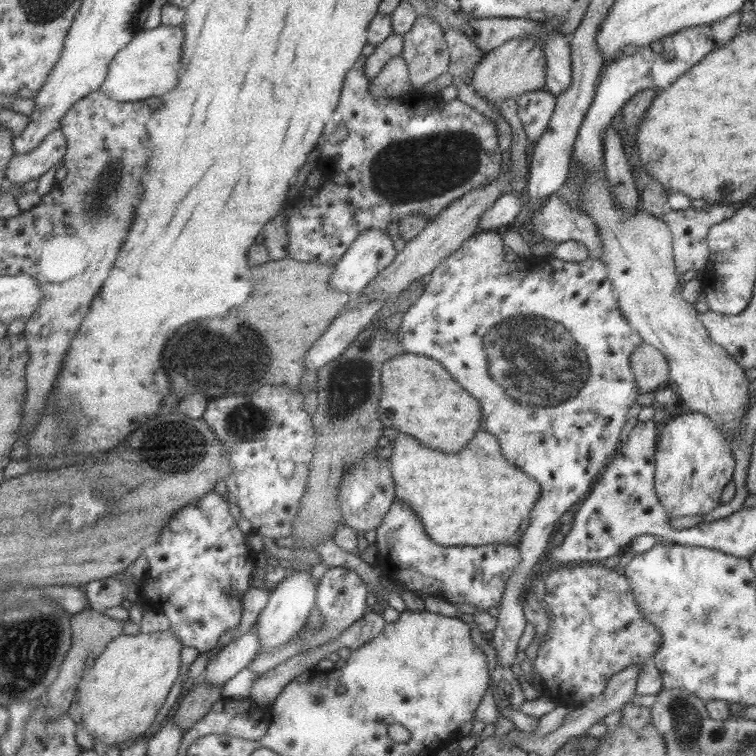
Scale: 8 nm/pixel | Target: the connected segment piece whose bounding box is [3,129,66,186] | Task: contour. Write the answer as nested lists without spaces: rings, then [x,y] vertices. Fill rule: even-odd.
[[[59,129],[52,130],[27,154],[13,154],[5,166],[5,185],[23,185],[28,180],[38,179],[51,166],[62,160],[65,154],[65,137]]]

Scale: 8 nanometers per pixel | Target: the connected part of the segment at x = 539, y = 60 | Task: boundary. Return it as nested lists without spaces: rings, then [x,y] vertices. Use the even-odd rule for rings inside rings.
[[[541,33],[533,37],[519,37],[503,42],[493,50],[485,52],[475,67],[469,86],[473,87],[475,95],[479,95],[489,104],[497,104],[503,99],[516,99],[524,92],[543,88],[546,67]]]

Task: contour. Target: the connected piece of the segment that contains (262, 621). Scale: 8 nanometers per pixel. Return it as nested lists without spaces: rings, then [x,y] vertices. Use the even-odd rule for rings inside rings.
[[[303,569],[303,571],[287,573],[287,576],[272,588],[267,598],[267,604],[263,606],[263,610],[259,612],[259,616],[251,624],[251,629],[259,637],[259,648],[257,648],[255,655],[289,642],[293,635],[299,632],[306,623],[309,610],[316,604],[315,590],[317,590],[317,584],[311,579],[309,570]]]

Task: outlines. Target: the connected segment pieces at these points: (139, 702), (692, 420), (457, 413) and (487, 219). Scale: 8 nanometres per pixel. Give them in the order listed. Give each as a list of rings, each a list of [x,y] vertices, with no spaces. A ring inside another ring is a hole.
[[[156,631],[153,633],[119,634],[107,642],[107,646],[99,652],[92,668],[87,668],[83,676],[77,680],[72,711],[77,722],[91,735],[93,748],[95,744],[105,746],[128,745],[148,735],[157,710],[165,701],[169,688],[179,676],[179,652],[183,645],[175,637],[175,633]]]
[[[683,411],[667,424],[659,426],[659,440],[654,453],[654,492],[667,516],[705,516],[720,504],[723,488],[732,481],[734,457],[726,448],[724,437],[716,428],[716,424],[709,421],[701,413]]]
[[[403,353],[386,360],[379,370],[379,386],[379,404],[375,413],[384,427],[391,426],[399,433],[419,440],[422,446],[445,453],[455,453],[464,448],[468,440],[475,436],[475,432],[482,428],[479,401],[461,388],[459,383],[443,370],[441,363],[429,357]]]
[[[509,192],[497,196],[482,213],[475,226],[475,232],[499,231],[508,228],[519,214],[522,204],[524,204],[523,196],[517,197]]]

